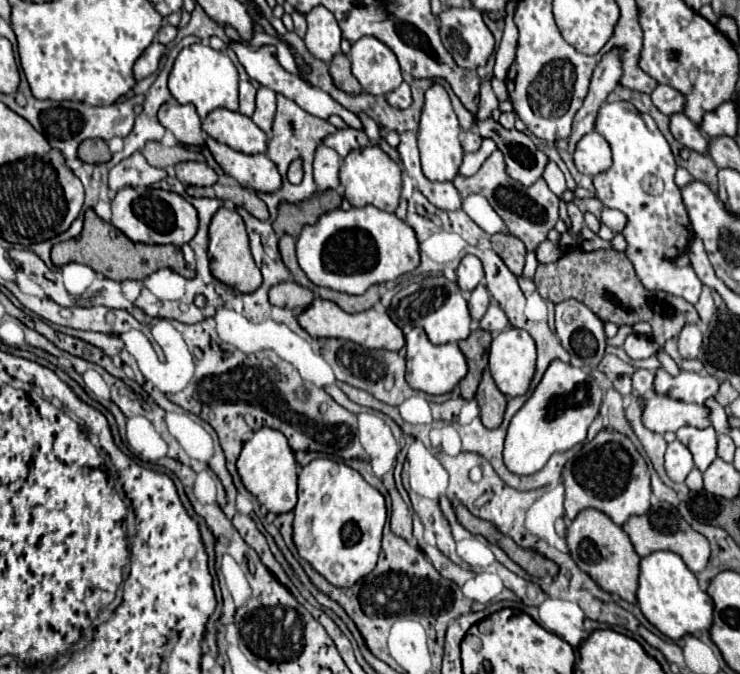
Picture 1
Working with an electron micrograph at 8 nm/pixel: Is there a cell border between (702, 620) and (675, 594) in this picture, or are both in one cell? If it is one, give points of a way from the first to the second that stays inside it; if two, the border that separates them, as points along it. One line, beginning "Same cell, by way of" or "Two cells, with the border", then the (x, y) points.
Same cell, by way of (702, 619)

